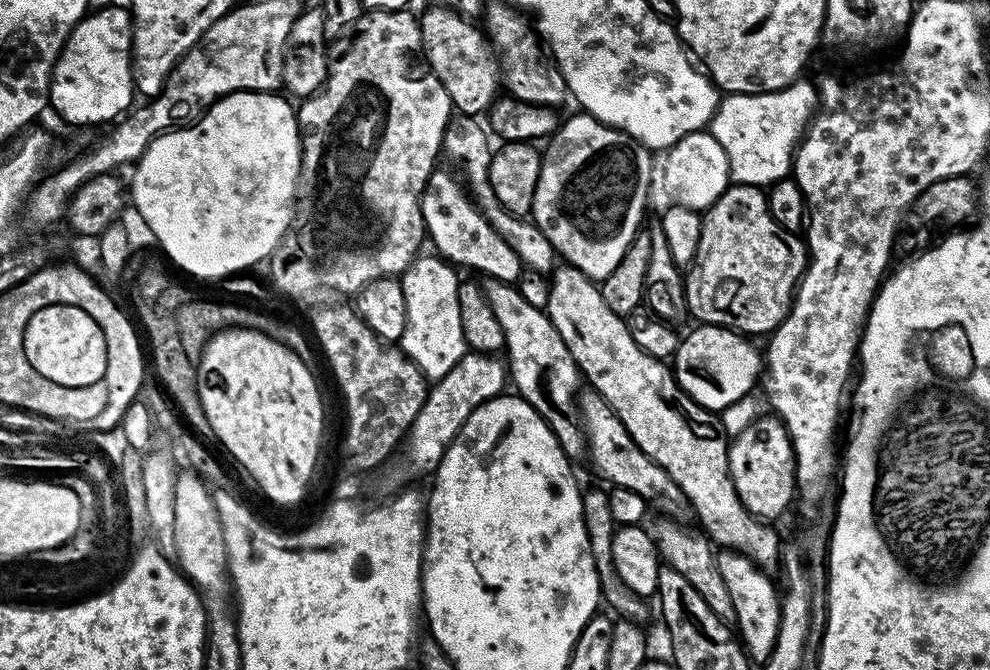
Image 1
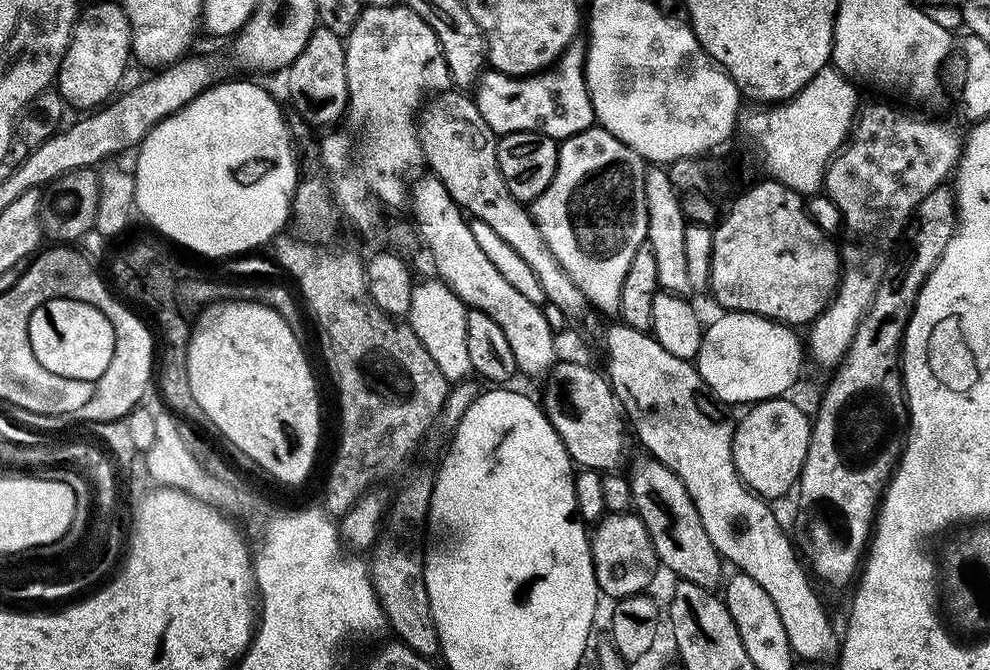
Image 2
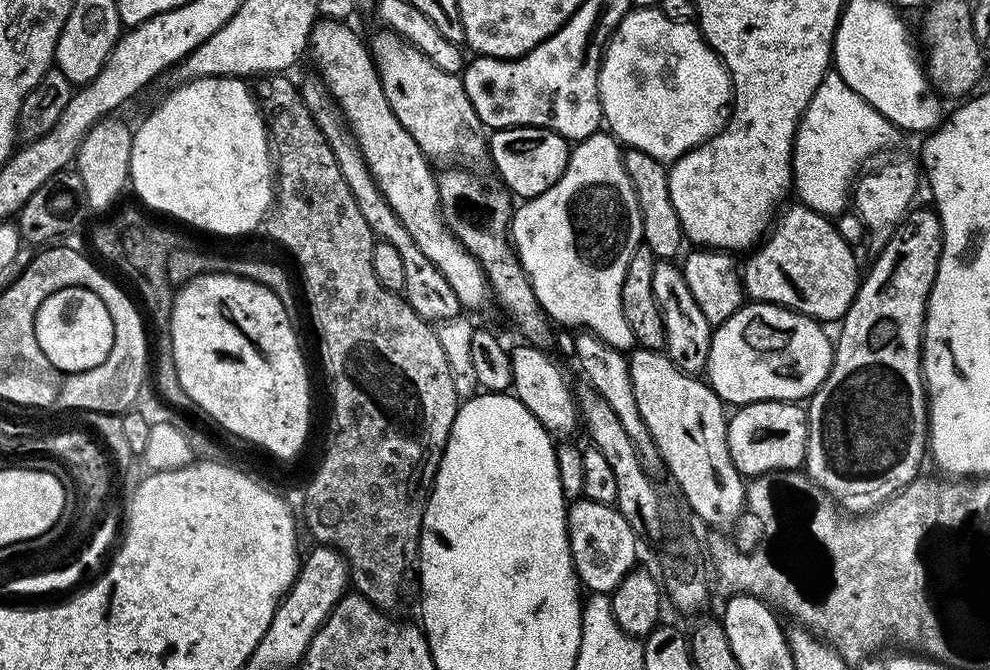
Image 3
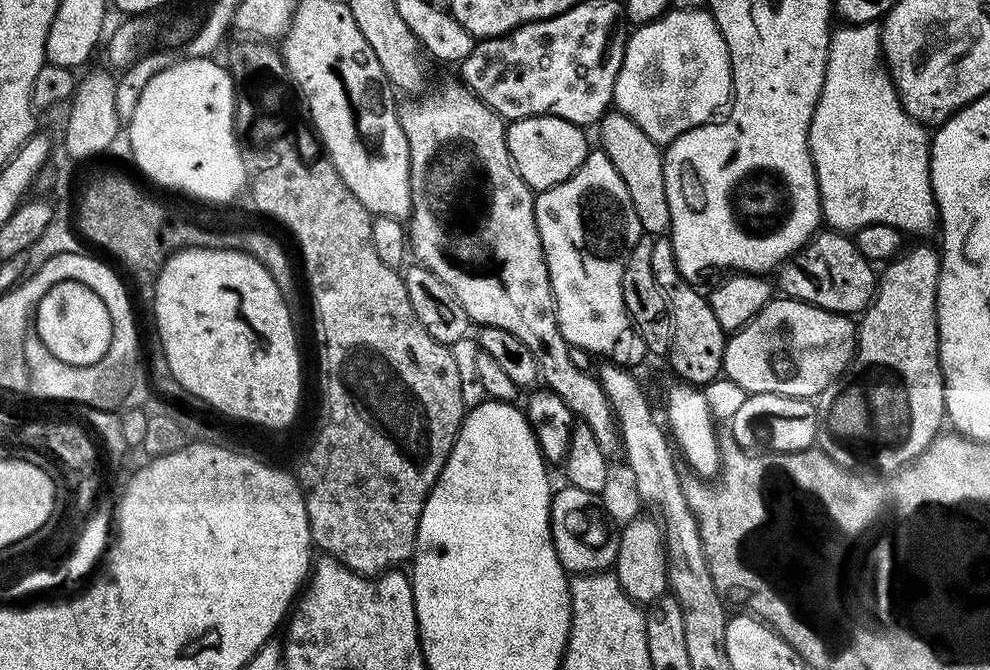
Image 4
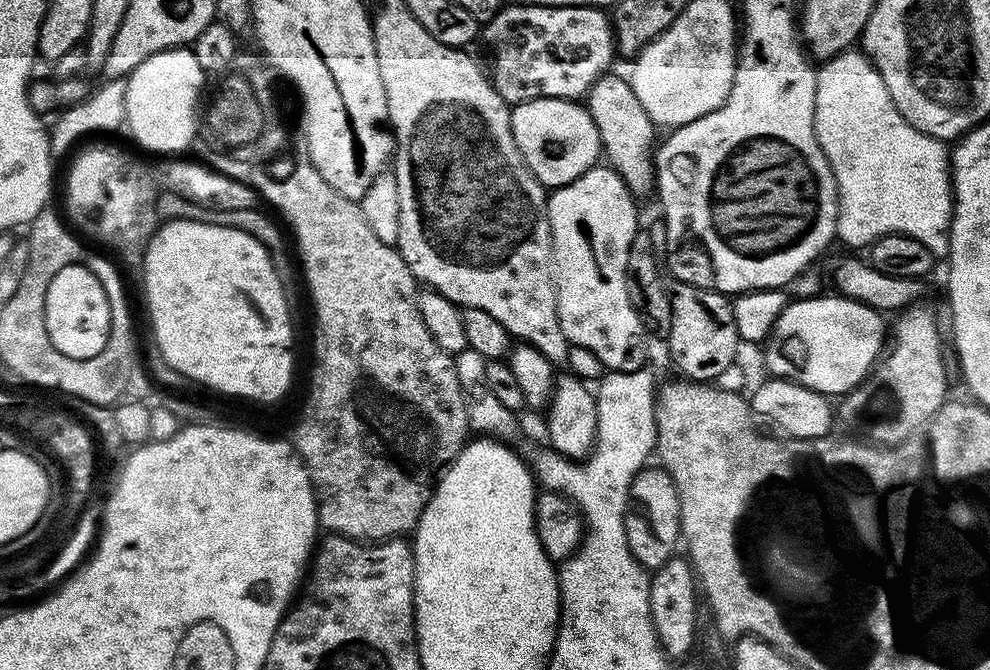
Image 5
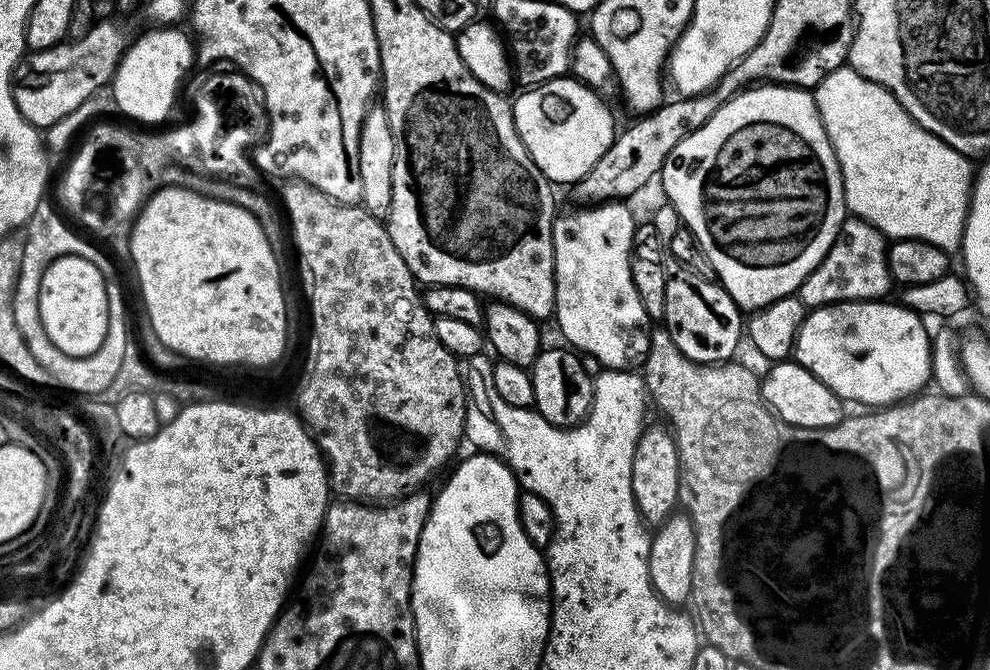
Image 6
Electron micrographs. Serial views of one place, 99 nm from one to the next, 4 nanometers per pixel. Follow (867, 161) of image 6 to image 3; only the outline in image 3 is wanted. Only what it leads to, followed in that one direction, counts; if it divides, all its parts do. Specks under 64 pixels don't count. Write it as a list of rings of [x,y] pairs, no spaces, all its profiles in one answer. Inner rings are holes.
[[[835,70],[829,71],[824,81],[816,87],[808,108],[800,118],[800,127],[796,130],[794,151],[792,153],[792,174],[794,177],[795,191],[800,191],[799,199],[805,208],[813,208],[829,218],[836,215],[844,208],[844,203],[850,200],[850,181],[857,175],[856,167],[867,156],[875,154],[879,148],[884,148],[892,140],[894,126],[874,106],[870,106],[846,82]]]

